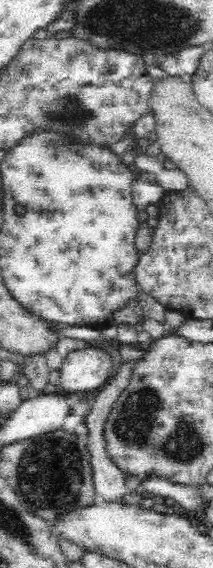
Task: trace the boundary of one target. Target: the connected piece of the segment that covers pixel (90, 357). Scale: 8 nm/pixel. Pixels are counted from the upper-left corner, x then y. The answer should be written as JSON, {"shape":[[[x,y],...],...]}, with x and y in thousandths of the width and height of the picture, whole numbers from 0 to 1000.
{"shape":[[[465,613],[333,618],[296,636],[272,681],[324,694],[455,690],[507,673],[531,655],[521,629]]]}

